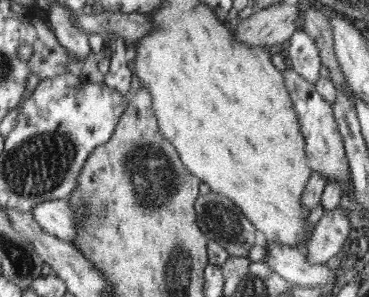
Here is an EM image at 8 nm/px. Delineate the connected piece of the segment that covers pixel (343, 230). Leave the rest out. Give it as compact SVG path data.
M340 205L320 218L306 244L306 261L322 265L339 253L351 231L351 222Z

